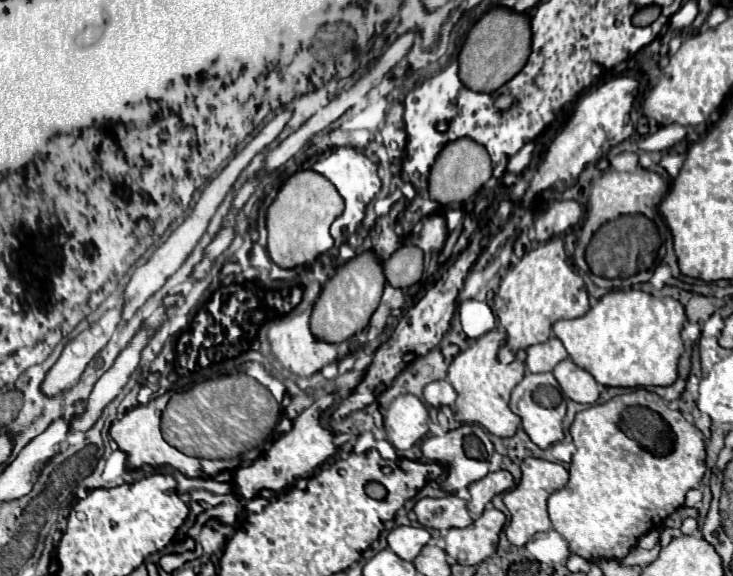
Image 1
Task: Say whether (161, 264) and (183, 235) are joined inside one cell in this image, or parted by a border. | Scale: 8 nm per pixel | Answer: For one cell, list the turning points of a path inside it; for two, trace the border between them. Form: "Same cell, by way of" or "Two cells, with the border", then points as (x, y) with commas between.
Same cell, by way of (174, 250)

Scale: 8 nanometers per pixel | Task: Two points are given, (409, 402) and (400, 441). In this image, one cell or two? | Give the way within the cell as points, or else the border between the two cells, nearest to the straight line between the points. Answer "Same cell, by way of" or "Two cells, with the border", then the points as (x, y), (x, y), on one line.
Same cell, by way of (407, 423)

